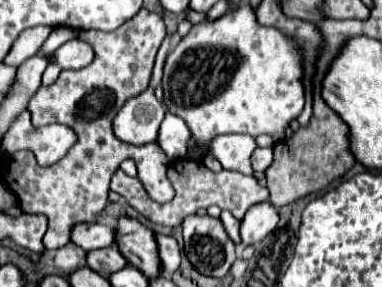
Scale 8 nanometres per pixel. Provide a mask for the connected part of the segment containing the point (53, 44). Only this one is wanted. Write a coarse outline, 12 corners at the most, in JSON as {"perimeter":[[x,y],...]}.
{"perimeter":[[53,28],[41,48],[41,56],[53,54],[61,44],[75,38],[77,32],[67,28]]}

